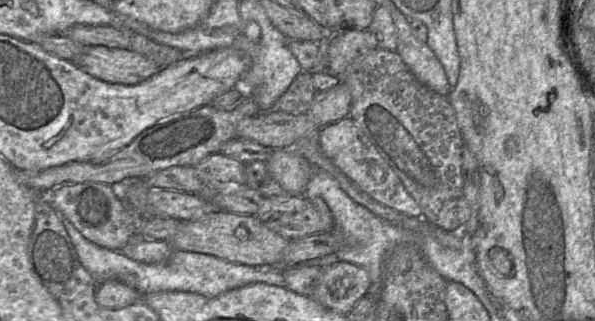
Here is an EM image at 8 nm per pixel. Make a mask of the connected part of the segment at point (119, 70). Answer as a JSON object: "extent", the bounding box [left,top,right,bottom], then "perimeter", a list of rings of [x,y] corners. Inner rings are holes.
{"extent":[72,45,161,85],"perimeter":[[[101,45],[85,46],[72,62],[101,81],[124,85],[139,84],[161,69],[135,51]]]}

